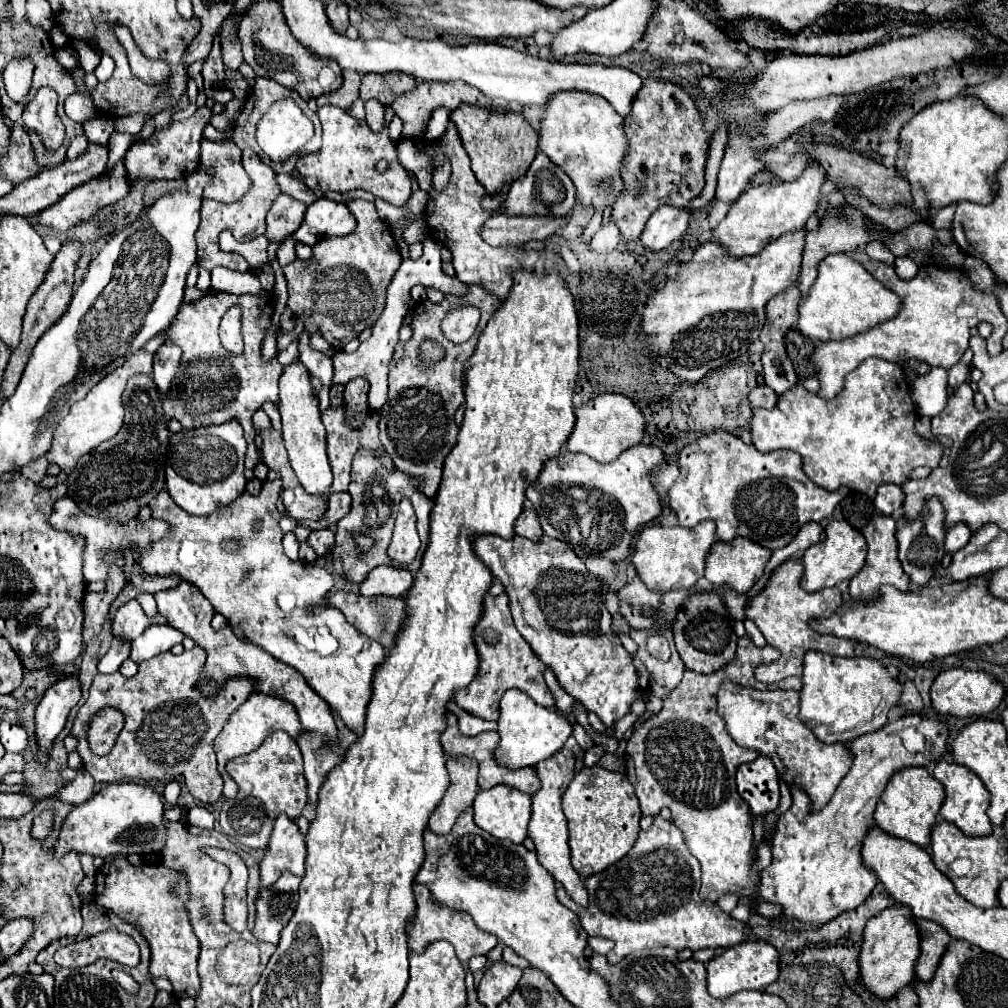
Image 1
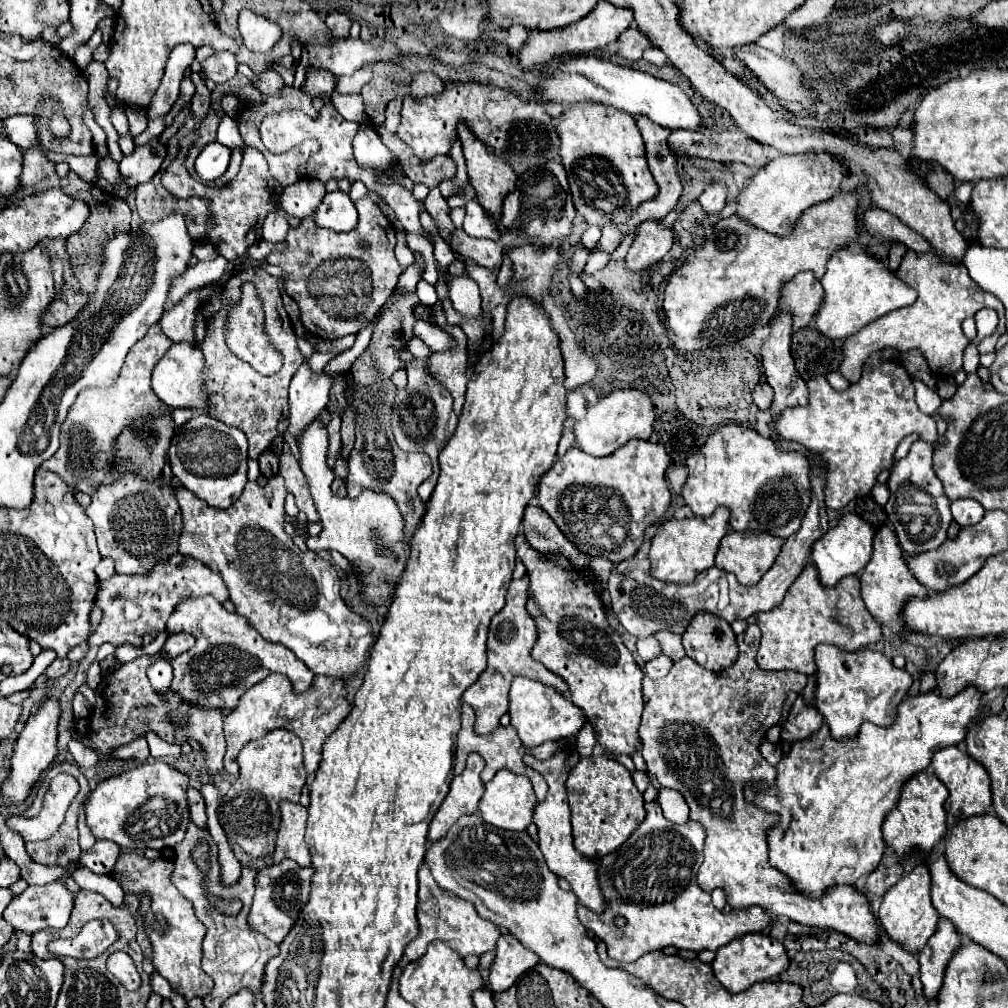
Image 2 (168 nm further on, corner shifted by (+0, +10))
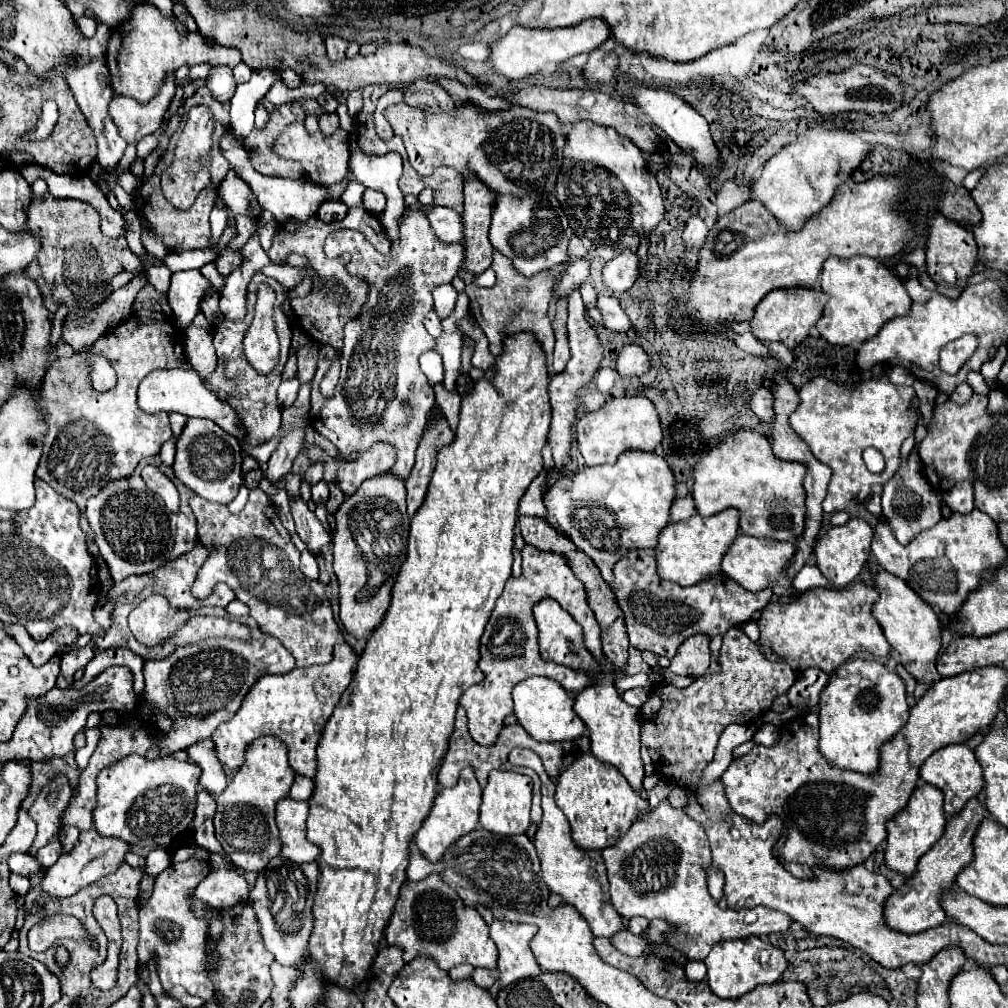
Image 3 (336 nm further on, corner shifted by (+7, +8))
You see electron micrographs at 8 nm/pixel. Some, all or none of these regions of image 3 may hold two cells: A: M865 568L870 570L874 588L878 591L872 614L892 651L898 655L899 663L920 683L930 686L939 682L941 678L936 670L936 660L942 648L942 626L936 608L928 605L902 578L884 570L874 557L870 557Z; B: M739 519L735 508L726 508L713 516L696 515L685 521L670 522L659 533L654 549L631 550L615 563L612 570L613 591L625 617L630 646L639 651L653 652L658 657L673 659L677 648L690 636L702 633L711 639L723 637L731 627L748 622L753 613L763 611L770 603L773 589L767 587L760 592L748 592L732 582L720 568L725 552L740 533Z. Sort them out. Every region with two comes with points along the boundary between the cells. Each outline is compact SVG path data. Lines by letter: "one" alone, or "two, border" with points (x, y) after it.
A: one
B: two, border (654, 549), (656, 573), (663, 580), (688, 586), (711, 574), (721, 573)

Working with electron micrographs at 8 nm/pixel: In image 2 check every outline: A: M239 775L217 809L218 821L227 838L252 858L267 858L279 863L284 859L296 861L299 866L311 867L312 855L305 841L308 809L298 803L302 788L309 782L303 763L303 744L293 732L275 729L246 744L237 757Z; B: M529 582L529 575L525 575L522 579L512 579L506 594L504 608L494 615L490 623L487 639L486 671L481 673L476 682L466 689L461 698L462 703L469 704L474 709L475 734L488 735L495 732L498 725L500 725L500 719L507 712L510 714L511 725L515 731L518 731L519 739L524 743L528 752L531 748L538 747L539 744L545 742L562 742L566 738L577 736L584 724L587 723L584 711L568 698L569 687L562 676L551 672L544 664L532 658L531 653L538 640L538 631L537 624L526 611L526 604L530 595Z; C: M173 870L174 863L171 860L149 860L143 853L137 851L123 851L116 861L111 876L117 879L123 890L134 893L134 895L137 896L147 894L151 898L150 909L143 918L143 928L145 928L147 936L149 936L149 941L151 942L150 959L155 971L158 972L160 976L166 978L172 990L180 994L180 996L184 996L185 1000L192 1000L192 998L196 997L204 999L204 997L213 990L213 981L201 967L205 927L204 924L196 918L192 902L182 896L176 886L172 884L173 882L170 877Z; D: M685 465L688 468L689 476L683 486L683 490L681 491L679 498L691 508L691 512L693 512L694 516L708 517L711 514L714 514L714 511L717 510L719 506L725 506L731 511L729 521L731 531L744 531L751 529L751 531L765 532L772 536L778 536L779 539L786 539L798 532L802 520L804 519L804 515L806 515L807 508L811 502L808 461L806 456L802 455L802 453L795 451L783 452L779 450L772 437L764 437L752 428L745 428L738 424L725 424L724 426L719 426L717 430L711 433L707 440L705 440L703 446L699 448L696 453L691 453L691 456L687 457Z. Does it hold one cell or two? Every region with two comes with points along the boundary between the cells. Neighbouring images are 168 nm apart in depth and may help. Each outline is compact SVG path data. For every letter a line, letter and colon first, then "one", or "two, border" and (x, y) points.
A: two, border (297, 803), (283, 800), (278, 805), (280, 821), (275, 838), (275, 847), (268, 858)
B: two, border (567, 696), (537, 679), (518, 674), (510, 683), (508, 712)
C: one
D: one

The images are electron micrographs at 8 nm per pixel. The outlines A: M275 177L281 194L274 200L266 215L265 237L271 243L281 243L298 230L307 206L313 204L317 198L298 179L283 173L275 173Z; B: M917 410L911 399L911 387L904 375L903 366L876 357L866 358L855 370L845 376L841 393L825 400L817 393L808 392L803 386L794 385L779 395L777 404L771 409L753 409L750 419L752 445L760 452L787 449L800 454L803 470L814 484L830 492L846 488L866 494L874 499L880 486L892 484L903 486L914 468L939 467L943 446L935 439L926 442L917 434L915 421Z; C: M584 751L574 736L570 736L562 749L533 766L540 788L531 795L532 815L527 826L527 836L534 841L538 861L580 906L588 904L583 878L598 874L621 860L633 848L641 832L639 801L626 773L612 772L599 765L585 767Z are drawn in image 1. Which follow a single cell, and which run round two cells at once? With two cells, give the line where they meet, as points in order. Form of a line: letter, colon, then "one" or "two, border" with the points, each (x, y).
A: two, border (281, 193), (290, 193), (306, 207)
B: one
C: two, border (584, 766), (569, 782), (560, 798), (560, 807), (568, 829), (570, 863), (582, 879)

